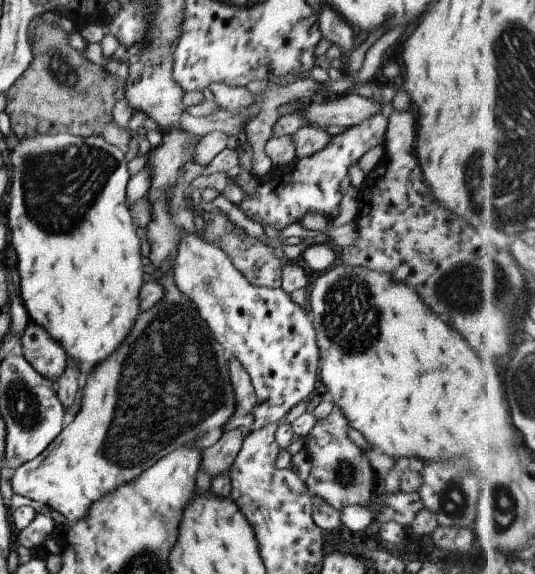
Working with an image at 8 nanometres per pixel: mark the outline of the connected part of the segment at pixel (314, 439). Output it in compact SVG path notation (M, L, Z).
M340 408L334 410L324 419L316 421L310 434L304 439L308 451L310 474L307 487L310 493L324 497L324 500L339 511L348 505L370 506L374 502L376 474L370 460L348 435L348 419Z

